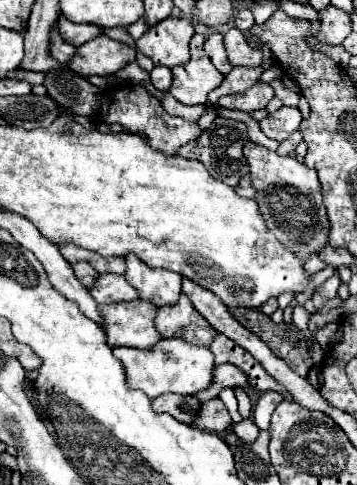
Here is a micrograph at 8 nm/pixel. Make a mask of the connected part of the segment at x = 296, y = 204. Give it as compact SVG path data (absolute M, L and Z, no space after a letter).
M246 142L244 144L244 158L250 166L250 178L252 178L252 186L256 190L254 200L260 206L260 214L266 218L266 226L268 230L284 244L288 242L288 248L292 254L296 254L300 260L308 260L312 254L318 254L326 244L328 244L328 214L326 214L326 206L322 202L322 192L320 192L320 182L316 176L314 168L308 168L304 164L300 164L298 160L290 158L290 156L278 156L272 150L266 150L254 142Z

